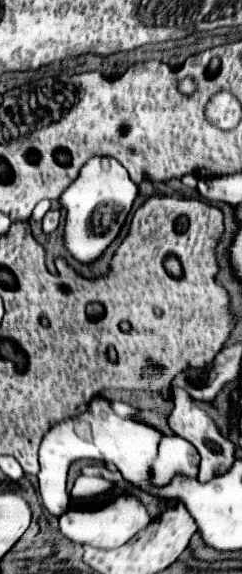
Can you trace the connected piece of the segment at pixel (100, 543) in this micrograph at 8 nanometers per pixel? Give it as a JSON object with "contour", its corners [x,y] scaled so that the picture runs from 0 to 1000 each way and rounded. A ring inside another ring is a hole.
{"contour":[[[475,864],[434,885],[409,885],[409,889],[277,889],[244,902],[244,923],[293,944],[318,944],[343,951],[384,951],[409,958],[459,958],[459,955],[492,955],[500,948],[533,944],[541,937],[566,937],[599,920],[616,920],[632,913],[632,904],[566,868]]]}

